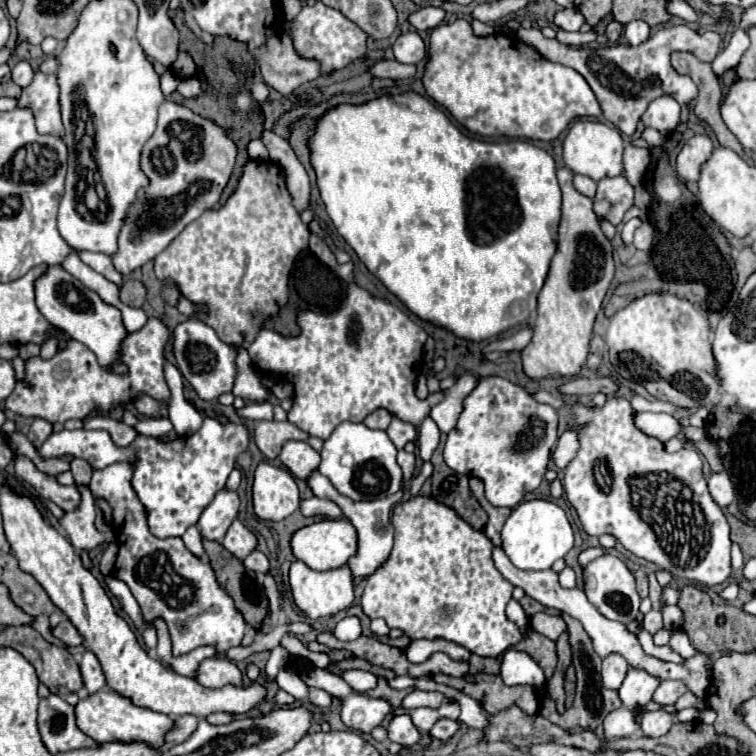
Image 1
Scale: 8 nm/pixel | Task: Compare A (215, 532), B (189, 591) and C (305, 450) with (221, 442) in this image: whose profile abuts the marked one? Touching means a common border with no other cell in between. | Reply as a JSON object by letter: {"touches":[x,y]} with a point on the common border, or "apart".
{"A":{"touches":[208,505]},"B":{"touches":[129,479]},"C":"apart"}

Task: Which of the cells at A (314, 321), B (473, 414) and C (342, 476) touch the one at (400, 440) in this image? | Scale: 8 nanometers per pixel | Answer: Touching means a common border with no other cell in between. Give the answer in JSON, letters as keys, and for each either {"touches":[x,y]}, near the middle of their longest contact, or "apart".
{"A":{"touches":[405,420]},"B":"apart","C":{"touches":[391,440]}}

